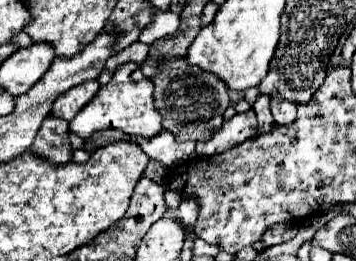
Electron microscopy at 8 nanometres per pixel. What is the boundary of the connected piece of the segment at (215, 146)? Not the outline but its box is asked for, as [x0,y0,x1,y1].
[196,109,256,157]

